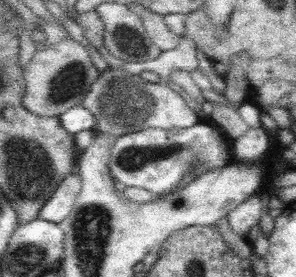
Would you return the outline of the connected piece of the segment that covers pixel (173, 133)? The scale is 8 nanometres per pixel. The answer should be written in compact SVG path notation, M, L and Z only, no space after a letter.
M206 122L188 128L146 127L121 134L112 145L108 168L116 182L124 186L145 188L158 196L170 192L192 165L202 161L202 171L215 171L231 162L233 140L222 137Z

